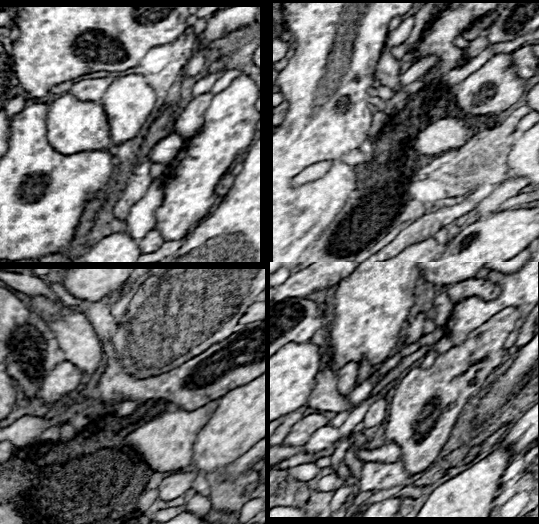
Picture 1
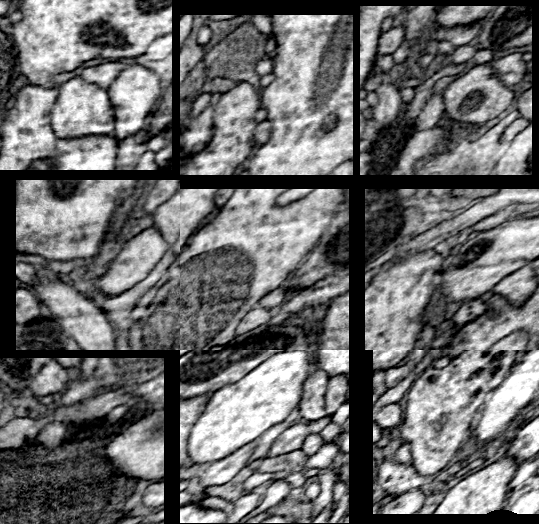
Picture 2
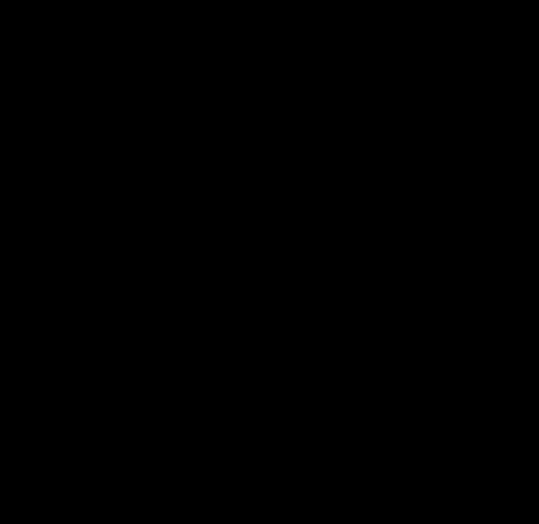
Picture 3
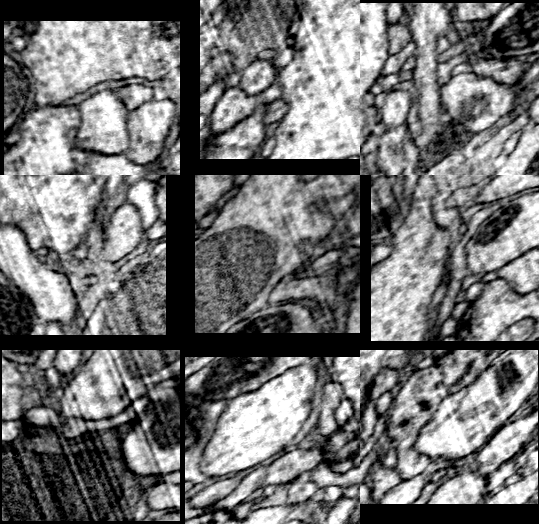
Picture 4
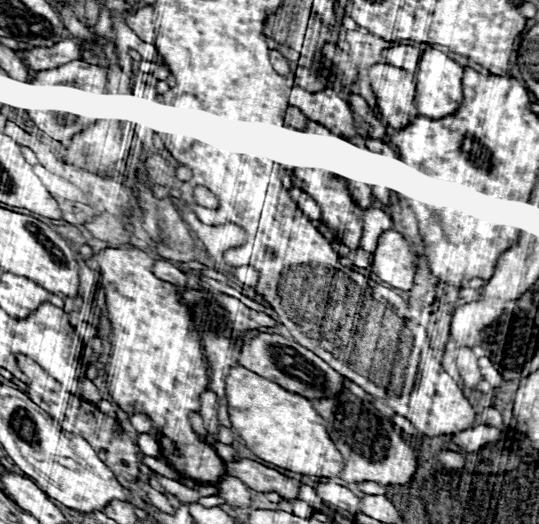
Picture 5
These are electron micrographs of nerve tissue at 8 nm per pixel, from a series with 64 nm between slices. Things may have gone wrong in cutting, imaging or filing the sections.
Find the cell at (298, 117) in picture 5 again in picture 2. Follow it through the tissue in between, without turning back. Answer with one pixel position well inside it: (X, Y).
(262, 133)

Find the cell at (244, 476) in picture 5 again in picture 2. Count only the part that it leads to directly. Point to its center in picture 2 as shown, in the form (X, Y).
(291, 441)

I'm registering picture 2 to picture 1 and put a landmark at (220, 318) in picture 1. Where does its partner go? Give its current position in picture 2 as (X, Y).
(215, 326)

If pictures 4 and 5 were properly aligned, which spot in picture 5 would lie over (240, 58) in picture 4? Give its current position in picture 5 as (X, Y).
(321, 57)

